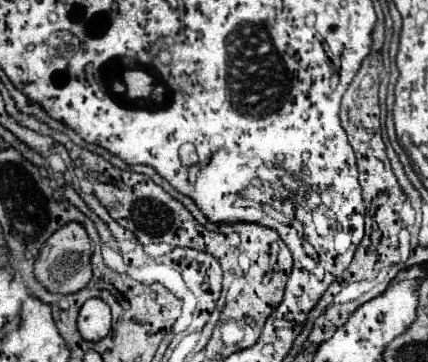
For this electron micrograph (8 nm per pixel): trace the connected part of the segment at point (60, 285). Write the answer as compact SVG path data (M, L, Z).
M79 222L61 226L41 248L39 258L35 260L35 276L49 292L71 294L85 288L93 276L91 268L91 238Z

